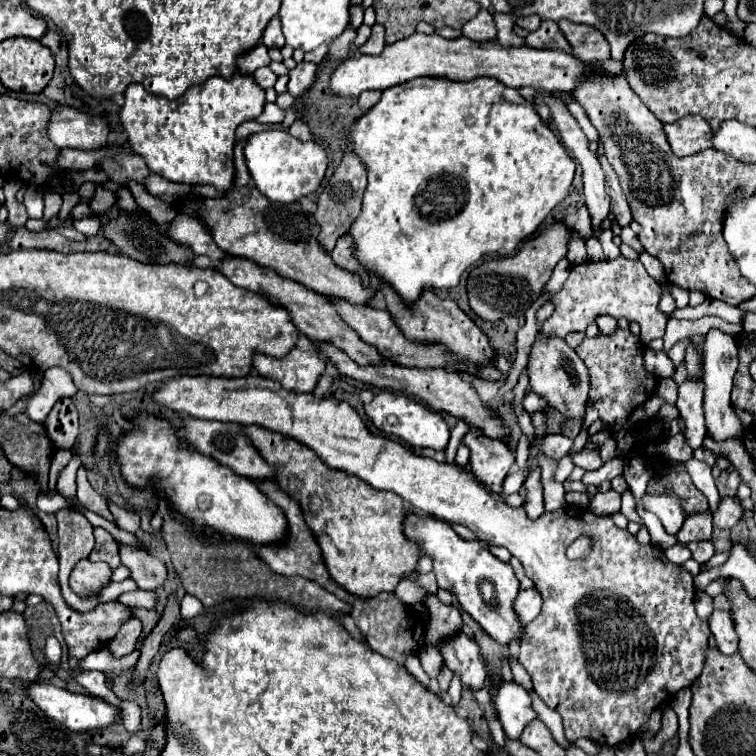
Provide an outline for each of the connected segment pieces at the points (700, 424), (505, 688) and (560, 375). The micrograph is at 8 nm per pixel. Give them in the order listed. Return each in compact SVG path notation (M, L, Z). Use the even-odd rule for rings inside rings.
M684 381L684 385L678 389L678 401L676 401L680 417L686 423L684 437L686 443L692 447L692 451L702 447L702 439L706 435L704 411L702 411L702 389L704 389L702 381L700 383Z
M500 681L498 693L494 697L498 719L504 727L504 733L510 739L518 739L520 731L536 719L536 713L532 711L530 697L522 685L516 681Z
M538 333L538 339L532 347L528 361L530 389L536 391L556 413L568 419L584 419L590 397L590 375L584 363L578 359L576 351L566 345L564 339L544 339Z

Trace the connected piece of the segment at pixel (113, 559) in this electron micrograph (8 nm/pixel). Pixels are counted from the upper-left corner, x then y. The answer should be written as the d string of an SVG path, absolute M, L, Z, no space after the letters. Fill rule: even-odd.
M94 529L94 537L96 537L96 545L94 545L94 549L92 549L88 559L104 561L112 569L120 567L120 553L118 553L116 539L108 531L104 531L104 529Z

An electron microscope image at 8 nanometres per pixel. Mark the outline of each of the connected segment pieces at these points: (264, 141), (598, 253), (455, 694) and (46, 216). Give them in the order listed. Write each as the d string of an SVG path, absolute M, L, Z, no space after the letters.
M262 131L250 135L246 139L244 157L250 177L256 183L256 189L278 203L294 203L300 197L314 193L320 181L324 179L328 167L326 153L318 143L314 141L302 143L286 131Z
M589 238L586 242L586 249L589 260L598 262L605 259L603 249L597 238Z
M454 675L451 682L450 682L450 686L447 690L447 693L452 698L451 705L453 707L455 707L459 703L459 701L461 699L462 689L463 689L463 687L462 687L462 684L461 684L459 677L457 675Z
M55 191L46 192L45 194L43 194L43 199L44 199L44 212L42 220L47 222L53 216L58 215L63 200L62 196L60 196L59 193Z

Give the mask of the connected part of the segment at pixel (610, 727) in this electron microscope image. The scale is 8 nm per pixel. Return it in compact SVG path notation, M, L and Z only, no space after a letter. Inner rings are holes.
M180 375L180 377L174 377L166 383L162 383L158 389L154 389L152 393L152 399L166 407L166 409L172 409L176 411L178 415L182 417L198 417L198 419L216 419L216 421L230 421L230 423L238 423L238 425L260 425L260 427L266 427L266 429L272 429L272 431L278 431L278 433L284 433L300 443L304 443L306 447L310 447L328 467L332 469L342 469L350 475L356 475L360 479L364 479L366 483L370 483L374 489L380 489L380 491L394 491L396 495L400 495L408 505L412 505L412 509L416 513L428 513L428 515L436 515L448 523L462 523L466 527L470 527L476 537L488 545L502 545L506 547L514 557L520 559L526 575L534 581L534 587L540 591L542 595L542 611L540 615L524 625L524 633L522 633L522 639L520 639L520 655L518 655L518 661L520 665L528 671L530 679L532 679L532 685L534 685L534 691L540 695L540 699L554 711L560 713L562 721L564 721L564 735L570 743L586 737L598 745L606 745L606 747L616 747L620 741L624 739L632 739L636 737L640 731L640 727L644 727L644 723L648 721L650 713L660 705L660 703L668 703L672 701L672 697L684 689L684 687L690 687L694 683L694 679L700 675L702 671L702 661L704 661L704 651L708 647L708 637L710 637L710 629L708 629L708 623L700 621L696 611L694 611L694 577L692 573L688 573L684 567L680 565L674 565L666 559L664 555L664 549L656 547L656 545L640 545L636 541L634 535L630 535L626 529L618 529L612 521L612 517L598 517L594 515L592 511L584 511L580 507L560 507L552 513L544 513L542 517L538 517L536 521L530 521L526 517L526 511L524 507L508 507L506 503L496 503L486 491L484 487L476 481L476 477L468 471L462 471L460 467L456 465L450 465L450 463L438 463L434 459L428 459L428 457L422 457L422 455L416 455L412 453L408 447L404 447L402 443L398 441L392 441L388 437L380 437L380 435L374 435L368 431L368 427L364 425L364 421L360 419L360 415L356 413L354 407L350 407L346 401L338 401L338 399L318 399L314 397L312 393L296 393L296 391L288 391L284 389L280 383L272 381L272 379L266 379L266 377L252 377L252 375L246 375L246 377L236 377L236 379L226 379L226 377L190 377L190 375ZM578 535L592 535L592 539L596 539L596 547L592 549L592 555L588 555L588 559L582 559L582 561L568 561L564 551L566 547L572 543L572 539L576 539Z

